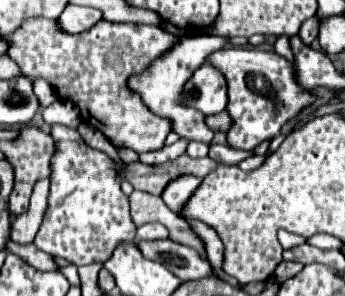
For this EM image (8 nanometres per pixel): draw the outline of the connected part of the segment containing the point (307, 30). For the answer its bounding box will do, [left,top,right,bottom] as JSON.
[298,16,320,45]

